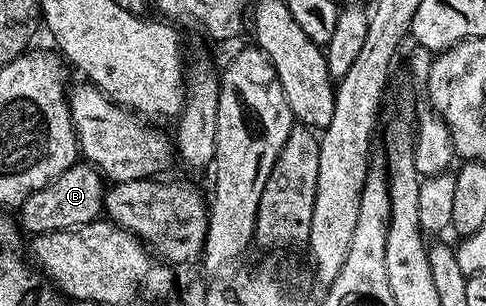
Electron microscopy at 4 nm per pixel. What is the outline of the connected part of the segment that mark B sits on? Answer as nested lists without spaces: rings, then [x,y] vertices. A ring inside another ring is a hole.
[[[79,161],[21,204],[17,215],[19,225],[26,234],[34,235],[65,231],[67,228],[92,223],[102,214],[104,192],[105,185],[101,173],[92,164]]]

